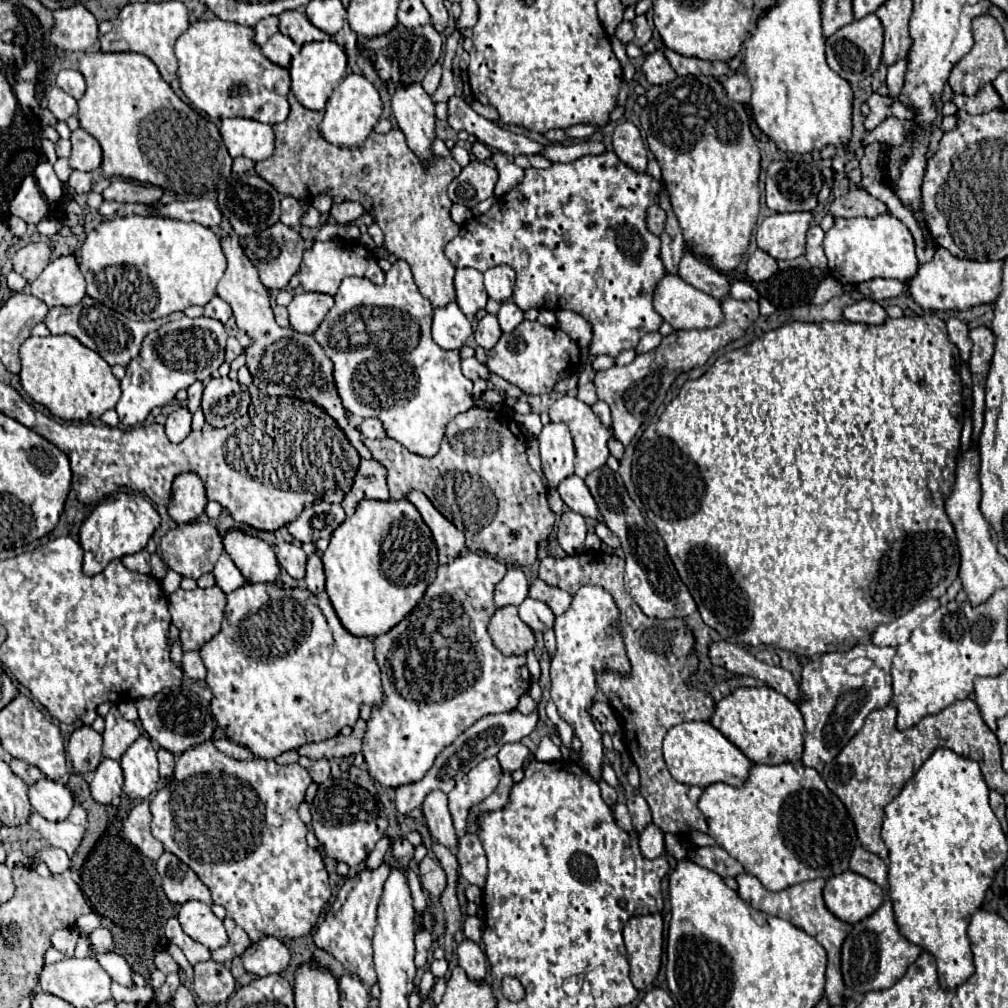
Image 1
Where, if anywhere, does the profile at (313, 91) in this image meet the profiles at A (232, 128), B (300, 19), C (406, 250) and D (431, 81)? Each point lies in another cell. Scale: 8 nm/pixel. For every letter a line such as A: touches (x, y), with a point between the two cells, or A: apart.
A: apart
B: touches (317, 40)
C: touches (303, 105)
D: apart

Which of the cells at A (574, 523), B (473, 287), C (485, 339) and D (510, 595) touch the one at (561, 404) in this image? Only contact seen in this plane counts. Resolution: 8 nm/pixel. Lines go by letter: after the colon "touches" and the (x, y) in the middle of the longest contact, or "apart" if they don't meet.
A: apart
B: apart
C: apart
D: apart

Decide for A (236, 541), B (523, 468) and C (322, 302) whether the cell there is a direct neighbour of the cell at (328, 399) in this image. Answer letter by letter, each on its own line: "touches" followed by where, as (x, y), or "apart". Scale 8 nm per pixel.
A: apart
B: touches (367, 448)
C: touches (300, 332)

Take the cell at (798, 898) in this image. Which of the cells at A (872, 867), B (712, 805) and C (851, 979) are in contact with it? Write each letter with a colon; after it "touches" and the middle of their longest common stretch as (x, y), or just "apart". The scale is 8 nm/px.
A: apart
B: touches (784, 888)
C: touches (840, 962)

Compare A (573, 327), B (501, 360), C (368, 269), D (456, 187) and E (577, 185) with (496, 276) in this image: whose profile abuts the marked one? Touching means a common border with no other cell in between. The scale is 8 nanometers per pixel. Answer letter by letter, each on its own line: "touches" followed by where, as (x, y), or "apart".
A: apart
B: apart
C: apart
D: apart
E: touches (511, 268)

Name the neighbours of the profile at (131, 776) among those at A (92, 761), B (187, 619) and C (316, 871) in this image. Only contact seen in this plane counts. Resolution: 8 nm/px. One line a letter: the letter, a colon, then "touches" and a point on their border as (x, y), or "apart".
A: apart
B: apart
C: touches (154, 792)

